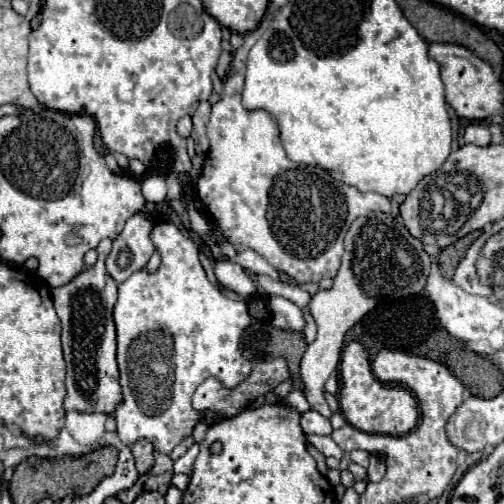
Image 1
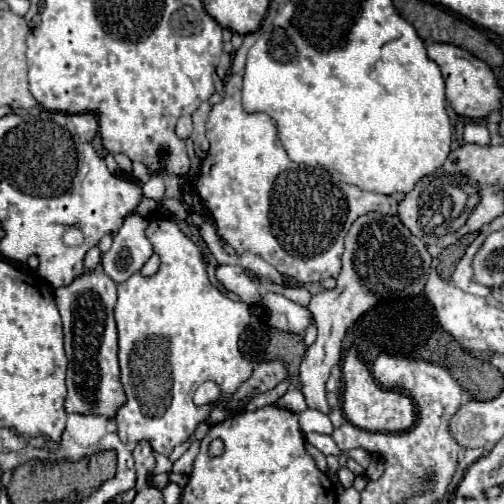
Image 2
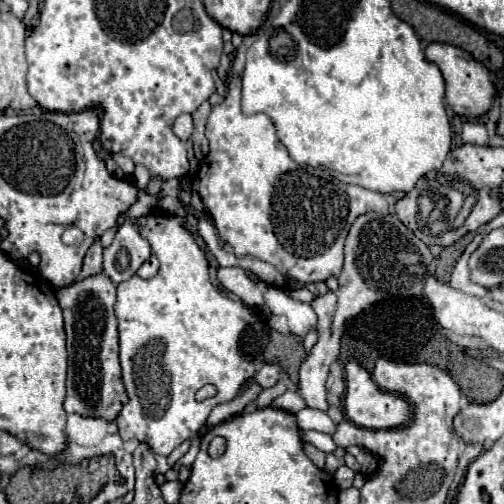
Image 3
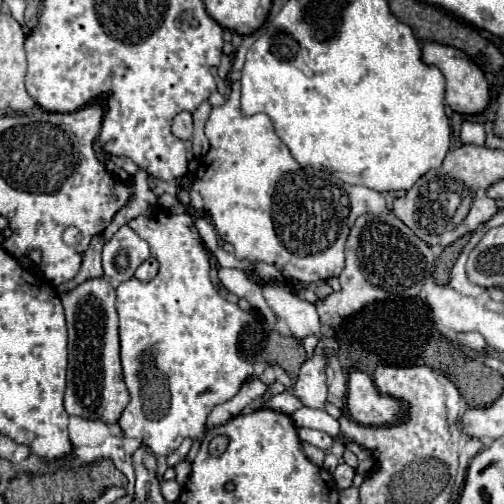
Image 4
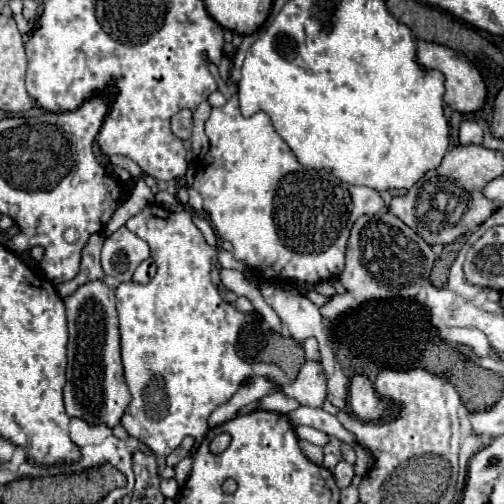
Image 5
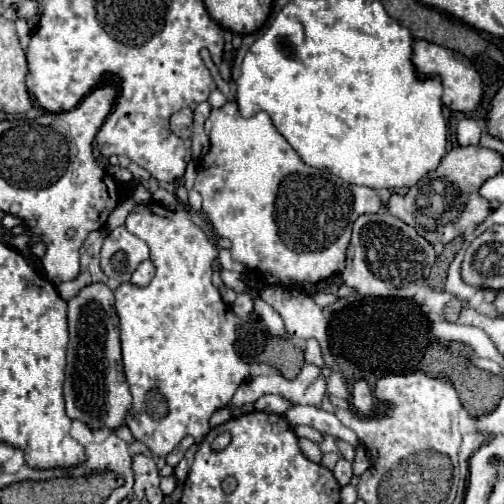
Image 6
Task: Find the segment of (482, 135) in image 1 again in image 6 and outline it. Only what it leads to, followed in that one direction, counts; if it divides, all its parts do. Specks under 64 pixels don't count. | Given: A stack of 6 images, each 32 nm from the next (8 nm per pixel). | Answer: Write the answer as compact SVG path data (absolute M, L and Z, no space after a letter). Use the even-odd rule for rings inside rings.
M462 118L456 126L456 138L460 146L470 146L480 142L480 126L474 118Z

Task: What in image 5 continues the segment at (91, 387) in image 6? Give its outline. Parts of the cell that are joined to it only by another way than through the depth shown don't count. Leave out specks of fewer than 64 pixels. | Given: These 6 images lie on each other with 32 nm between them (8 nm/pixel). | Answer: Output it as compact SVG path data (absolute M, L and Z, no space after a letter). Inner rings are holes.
M102 280L80 286L72 296L64 300L68 314L68 368L64 386L64 404L70 418L80 418L90 424L104 424L114 428L120 424L128 404L130 392L124 382L124 370L120 360L120 334L118 314L114 308L116 296Z

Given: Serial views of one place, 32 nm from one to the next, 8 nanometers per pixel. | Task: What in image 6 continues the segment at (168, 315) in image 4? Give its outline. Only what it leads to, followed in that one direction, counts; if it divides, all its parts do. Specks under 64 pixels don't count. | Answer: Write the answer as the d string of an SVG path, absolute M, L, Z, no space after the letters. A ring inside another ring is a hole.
M156 202L138 204L124 222L126 230L142 238L150 248L150 260L156 266L156 276L146 288L134 288L130 282L116 288L116 312L120 318L120 340L124 356L124 372L134 396L126 426L154 456L170 454L184 436L194 436L202 442L210 432L210 416L216 408L228 404L236 388L250 376L250 366L236 356L236 324L240 318L228 304L222 302L218 288L212 284L212 262L218 258L218 248L196 226L186 210L172 212Z

